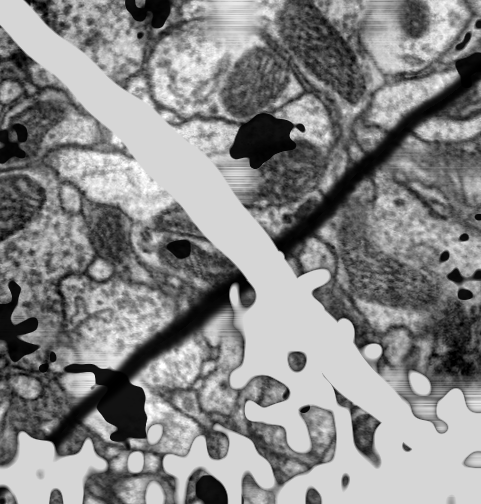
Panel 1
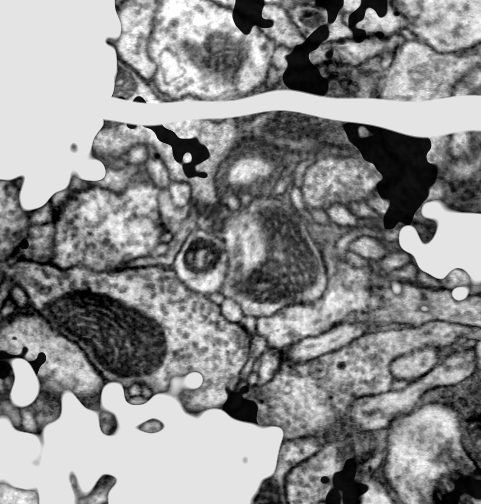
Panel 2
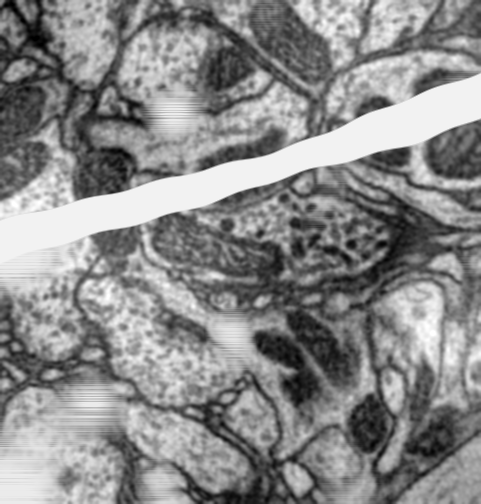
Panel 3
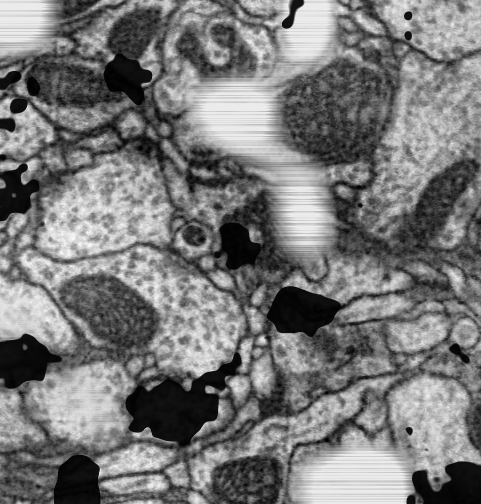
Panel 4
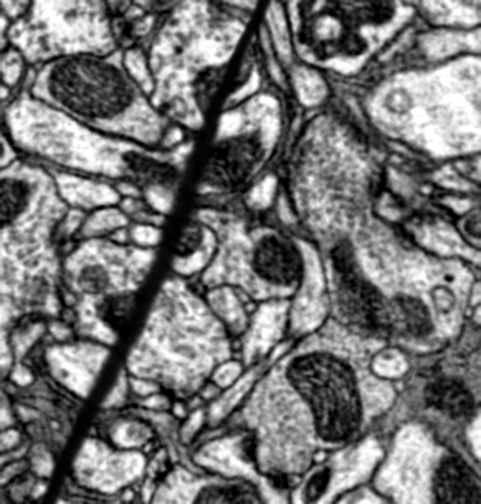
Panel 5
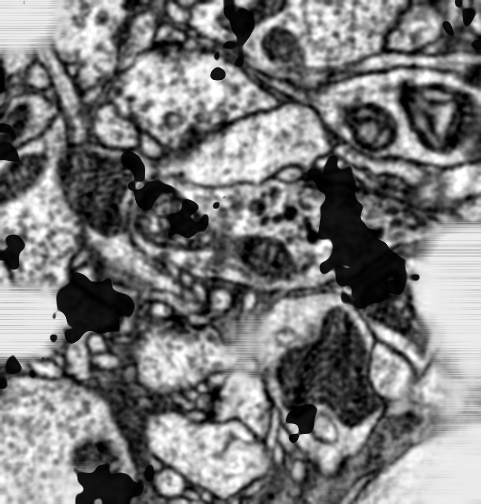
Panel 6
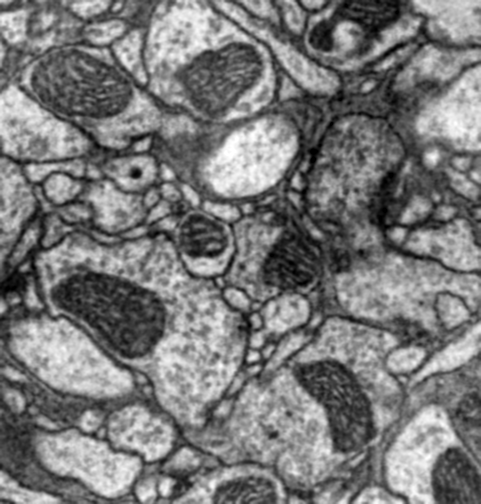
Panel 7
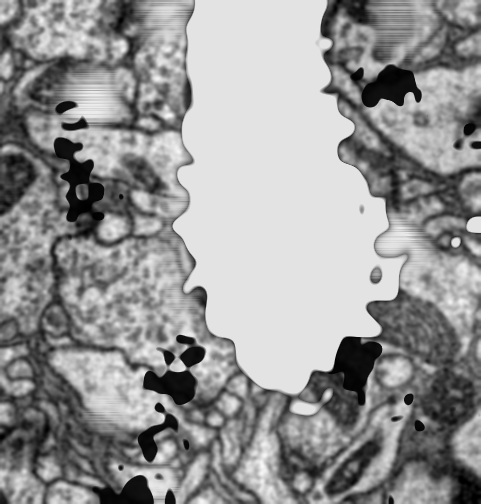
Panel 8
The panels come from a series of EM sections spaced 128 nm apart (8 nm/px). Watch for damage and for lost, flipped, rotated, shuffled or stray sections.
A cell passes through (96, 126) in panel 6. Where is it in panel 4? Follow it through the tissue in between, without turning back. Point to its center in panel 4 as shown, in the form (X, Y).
(128, 37)

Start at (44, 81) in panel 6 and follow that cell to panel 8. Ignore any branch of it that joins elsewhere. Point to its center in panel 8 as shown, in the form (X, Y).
(6, 69)

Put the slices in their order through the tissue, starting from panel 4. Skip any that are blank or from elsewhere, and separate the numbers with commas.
4, 2, 7, 5, 8, 1, 3, 6

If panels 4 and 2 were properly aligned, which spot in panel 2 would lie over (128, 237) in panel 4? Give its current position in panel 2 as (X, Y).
(129, 262)

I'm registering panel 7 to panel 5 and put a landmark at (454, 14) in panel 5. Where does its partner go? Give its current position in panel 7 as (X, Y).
(472, 22)

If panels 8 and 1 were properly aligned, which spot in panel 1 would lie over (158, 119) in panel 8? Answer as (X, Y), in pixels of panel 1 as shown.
(182, 113)

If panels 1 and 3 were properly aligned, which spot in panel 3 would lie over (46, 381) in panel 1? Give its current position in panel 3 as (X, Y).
(56, 367)

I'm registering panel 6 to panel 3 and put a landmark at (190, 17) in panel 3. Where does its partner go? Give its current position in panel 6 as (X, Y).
(197, 36)

